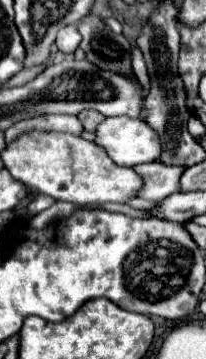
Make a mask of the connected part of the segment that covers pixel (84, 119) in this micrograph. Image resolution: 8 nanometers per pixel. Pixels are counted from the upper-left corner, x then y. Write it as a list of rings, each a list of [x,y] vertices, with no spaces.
[[[83,110],[81,114],[79,114],[79,120],[81,120],[81,124],[83,124],[83,128],[85,130],[89,130],[89,132],[95,132],[95,128],[103,122],[103,114],[97,114],[95,110]]]

